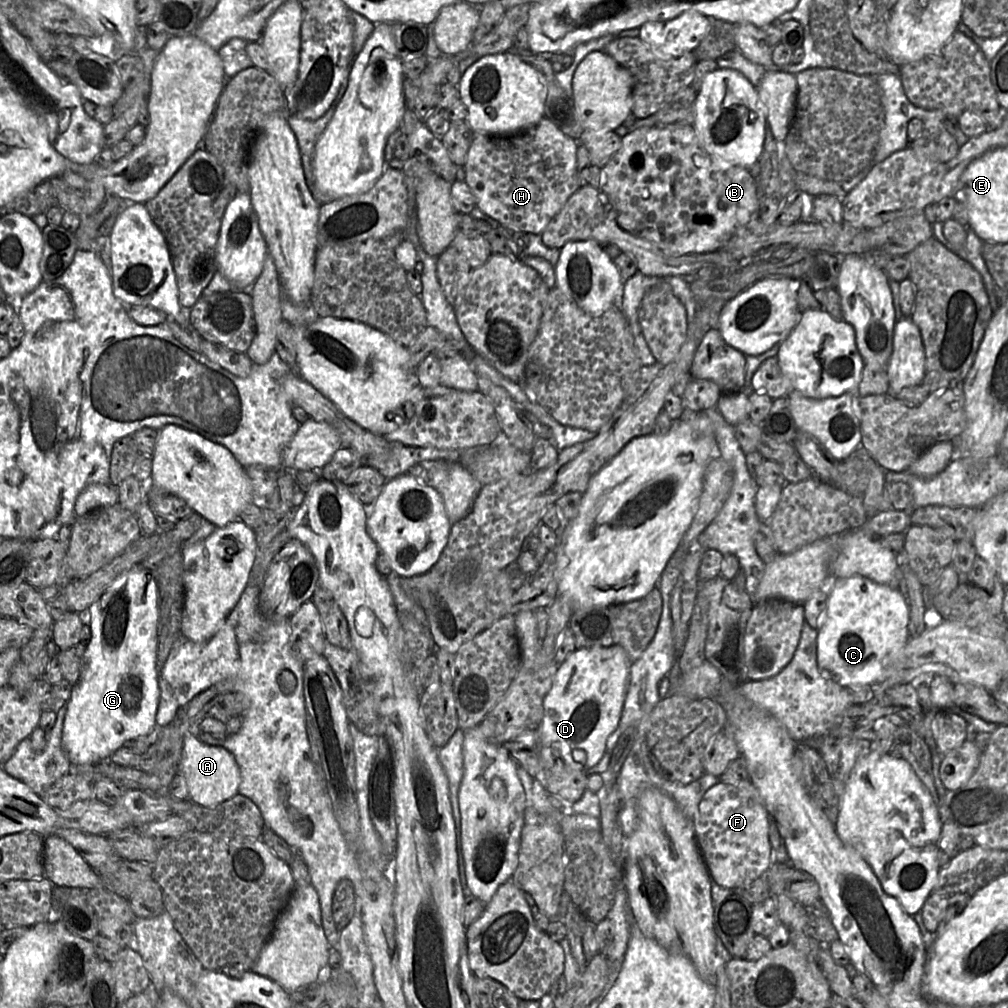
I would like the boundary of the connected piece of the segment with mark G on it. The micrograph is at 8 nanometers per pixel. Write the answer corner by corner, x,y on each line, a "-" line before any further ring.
139,564
120,574
87,611
80,614
84,624
90,627
91,638
82,657
80,679
73,685
67,701
62,732
62,746
73,766
110,759
126,741
149,734
156,726
160,699
157,669
159,594
152,572

